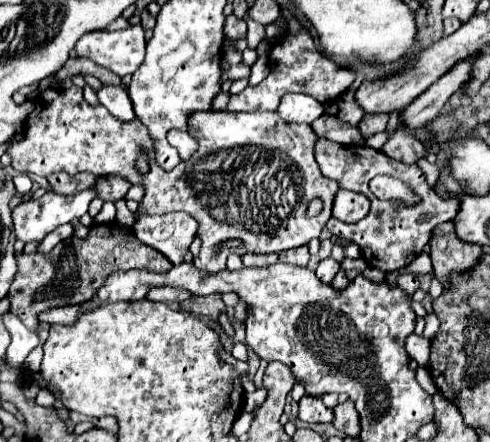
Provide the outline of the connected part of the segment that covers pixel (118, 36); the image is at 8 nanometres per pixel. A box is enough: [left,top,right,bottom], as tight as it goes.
[75,25,145,77]

